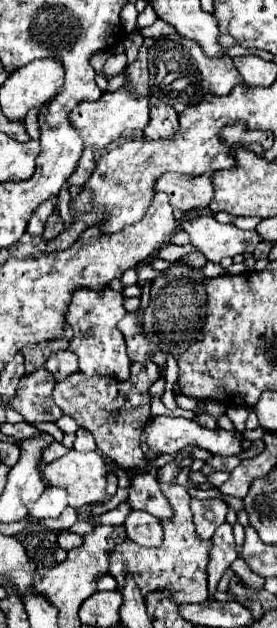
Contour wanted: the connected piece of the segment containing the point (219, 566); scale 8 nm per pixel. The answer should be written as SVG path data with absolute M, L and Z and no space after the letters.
M229 523L219 525L215 535L211 537L211 551L209 551L209 599L213 599L213 593L217 591L217 583L223 577L223 573L231 567L231 563L237 559L235 539L233 539L233 527Z

